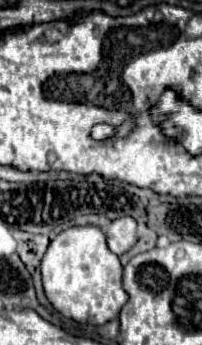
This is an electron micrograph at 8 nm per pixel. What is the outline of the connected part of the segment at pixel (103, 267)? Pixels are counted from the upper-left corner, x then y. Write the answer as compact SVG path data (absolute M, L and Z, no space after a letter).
M75 226L61 232L47 248L43 262L43 288L47 300L65 318L79 324L101 326L115 320L127 302L121 286L121 262L105 242L105 234L95 226Z

